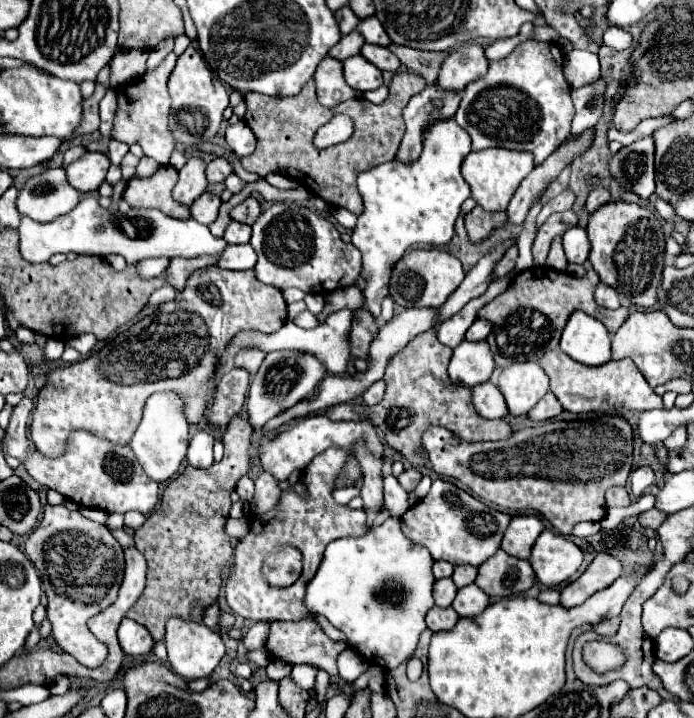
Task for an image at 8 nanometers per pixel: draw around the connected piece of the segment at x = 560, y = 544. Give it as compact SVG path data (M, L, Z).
M545 529L533 545L529 563L539 583L545 587L557 587L581 567L583 553L573 541Z

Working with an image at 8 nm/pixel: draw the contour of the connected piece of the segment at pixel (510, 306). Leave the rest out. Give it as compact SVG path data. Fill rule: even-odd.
M587 263L585 277L559 273L559 271L553 271L551 267L531 267L515 275L509 289L497 295L493 301L489 301L477 313L481 319L489 319L493 327L503 327L511 315L511 331L491 331L487 337L487 343L493 351L497 367L507 367L515 361L537 361L547 349L559 347L559 337L565 327L565 321L577 309L599 319L607 327L607 331L613 335L625 323L631 311L627 307L619 307L615 311L599 307L593 299L595 283L599 283L599 277L589 263Z

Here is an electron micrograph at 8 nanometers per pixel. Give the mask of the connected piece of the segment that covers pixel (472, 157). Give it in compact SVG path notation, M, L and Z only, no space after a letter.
M493 147L493 149L483 149L483 151L471 151L467 159L461 165L461 173L465 181L471 187L471 197L481 205L485 211L505 211L509 205L509 199L513 197L515 189L519 183L533 171L533 155L527 151L511 151L503 147Z

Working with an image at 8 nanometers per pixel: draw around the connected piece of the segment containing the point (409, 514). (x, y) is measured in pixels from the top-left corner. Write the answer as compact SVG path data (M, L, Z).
M435 479L427 497L417 501L403 513L401 531L413 543L427 547L433 559L445 559L453 565L469 563L473 567L479 567L499 549L509 521L509 513L491 509L489 505L481 503L449 481Z

